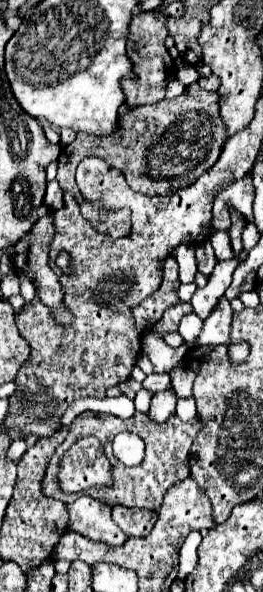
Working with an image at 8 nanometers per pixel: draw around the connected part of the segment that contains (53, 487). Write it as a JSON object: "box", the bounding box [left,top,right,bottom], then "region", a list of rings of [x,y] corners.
{"box":[43,476,82,504],"region":[[[56,476],[51,480],[51,478],[44,478],[43,480],[43,493],[48,498],[53,498],[62,501],[64,504],[73,503],[82,494],[65,494],[61,491],[58,482],[56,481]]]}

